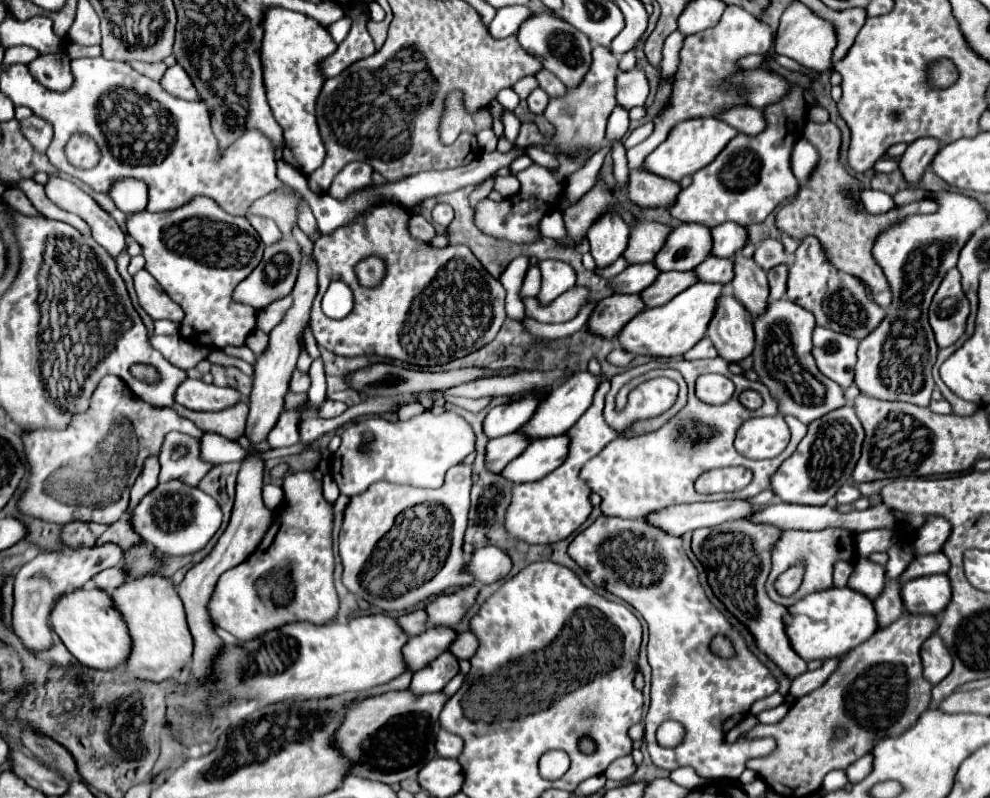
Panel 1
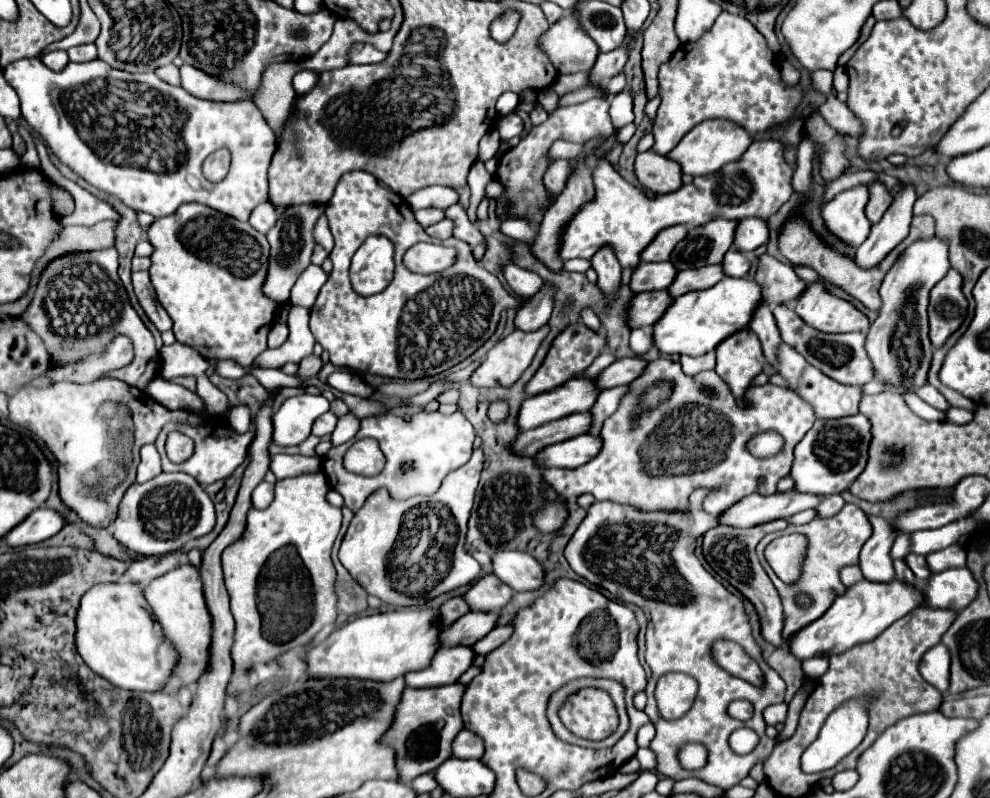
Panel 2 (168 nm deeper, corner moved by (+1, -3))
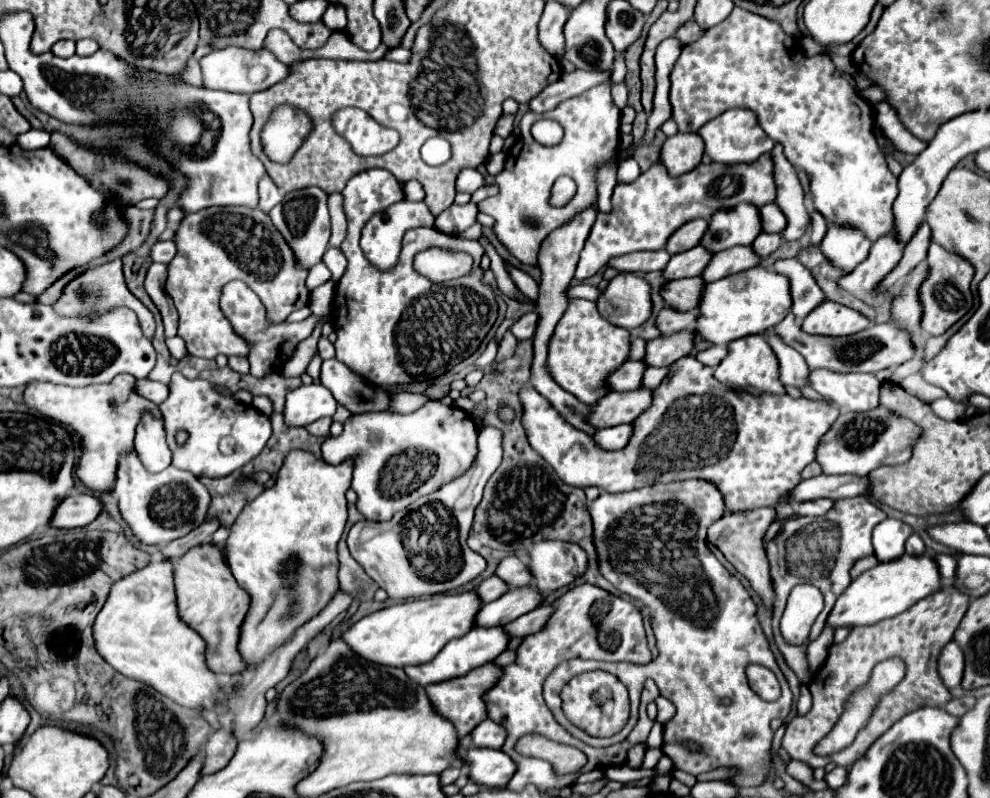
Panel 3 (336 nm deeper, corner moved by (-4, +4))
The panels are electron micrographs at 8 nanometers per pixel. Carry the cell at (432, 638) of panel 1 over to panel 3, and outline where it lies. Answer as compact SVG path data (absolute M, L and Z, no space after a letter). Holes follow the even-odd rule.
M518 587L518 589L510 589L506 591L500 599L486 603L478 617L476 617L476 625L508 625L514 619L518 619L524 613L534 611L536 607L540 607L544 601L544 595L534 589L534 587Z

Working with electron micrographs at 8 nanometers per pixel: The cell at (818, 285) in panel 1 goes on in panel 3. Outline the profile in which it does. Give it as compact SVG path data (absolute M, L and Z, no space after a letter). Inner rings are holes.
M824 301L816 313L810 313L802 321L802 331L810 335L826 335L826 337L846 337L864 331L870 325L870 321L860 315L854 309L848 309L844 305Z

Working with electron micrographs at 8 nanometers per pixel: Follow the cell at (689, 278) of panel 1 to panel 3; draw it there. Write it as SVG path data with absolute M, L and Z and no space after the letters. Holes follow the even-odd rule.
M738 245L738 247L730 247L716 253L712 261L708 263L708 269L704 269L702 277L706 283L712 283L722 277L752 269L758 263L760 263L760 255L754 253L752 245Z

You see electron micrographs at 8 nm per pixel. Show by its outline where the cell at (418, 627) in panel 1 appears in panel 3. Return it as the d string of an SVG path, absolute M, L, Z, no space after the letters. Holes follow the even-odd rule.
M492 575L492 577L484 579L482 585L476 589L476 593L482 599L482 603L490 603L490 601L498 599L504 591L508 591L508 585L506 585L506 581L500 581L498 575Z

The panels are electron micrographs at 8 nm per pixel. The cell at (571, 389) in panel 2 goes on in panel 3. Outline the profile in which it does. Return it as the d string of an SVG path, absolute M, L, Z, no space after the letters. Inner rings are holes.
M628 361L624 367L620 367L616 373L612 373L612 377L608 379L608 385L612 385L612 391L638 389L642 385L642 375L644 375L646 367L648 365L644 361Z

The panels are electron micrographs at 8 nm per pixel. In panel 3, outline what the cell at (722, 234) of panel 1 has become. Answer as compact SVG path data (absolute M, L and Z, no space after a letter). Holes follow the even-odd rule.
M768 203L760 209L762 217L764 217L764 231L766 233L780 233L786 227L786 217L780 211L780 207L776 203Z

